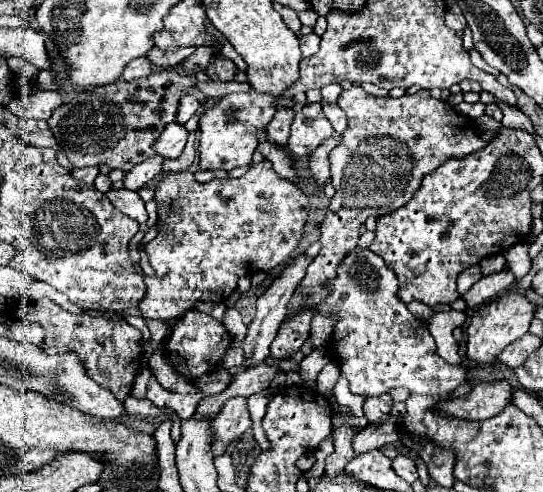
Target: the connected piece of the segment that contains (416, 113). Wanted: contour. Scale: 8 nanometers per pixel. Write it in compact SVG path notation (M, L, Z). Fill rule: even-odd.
M353 86L341 92L337 104L347 114L349 126L341 134L341 144L329 156L335 196L321 224L321 252L313 258L299 284L309 298L303 300L295 292L287 306L287 316L293 316L303 304L315 308L327 296L323 282L335 276L339 262L355 248L359 230L369 216L385 216L401 208L417 192L425 174L437 170L451 156L465 156L487 144L479 138L479 126L473 120L461 116L449 102L431 98L429 90L401 98L379 98L367 94L361 86Z

